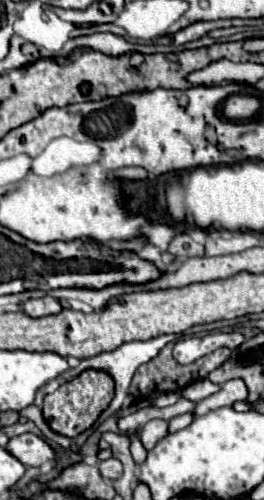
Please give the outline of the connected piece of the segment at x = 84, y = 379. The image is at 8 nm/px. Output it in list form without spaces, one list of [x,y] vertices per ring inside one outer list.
[[[91,368],[83,370],[77,378],[73,378],[71,382],[61,384],[55,392],[51,392],[51,394],[45,396],[45,402],[43,402],[45,422],[57,434],[63,434],[63,436],[69,436],[69,438],[79,436],[109,406],[109,402],[113,398],[113,392],[115,392],[113,386],[115,386],[115,382],[113,382],[113,378],[107,372],[103,372],[103,370],[91,370]]]

